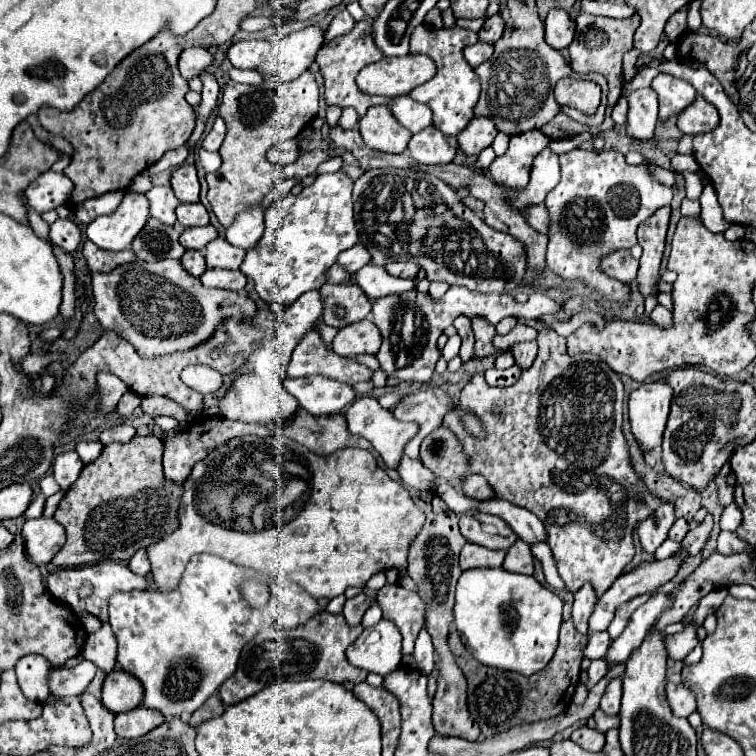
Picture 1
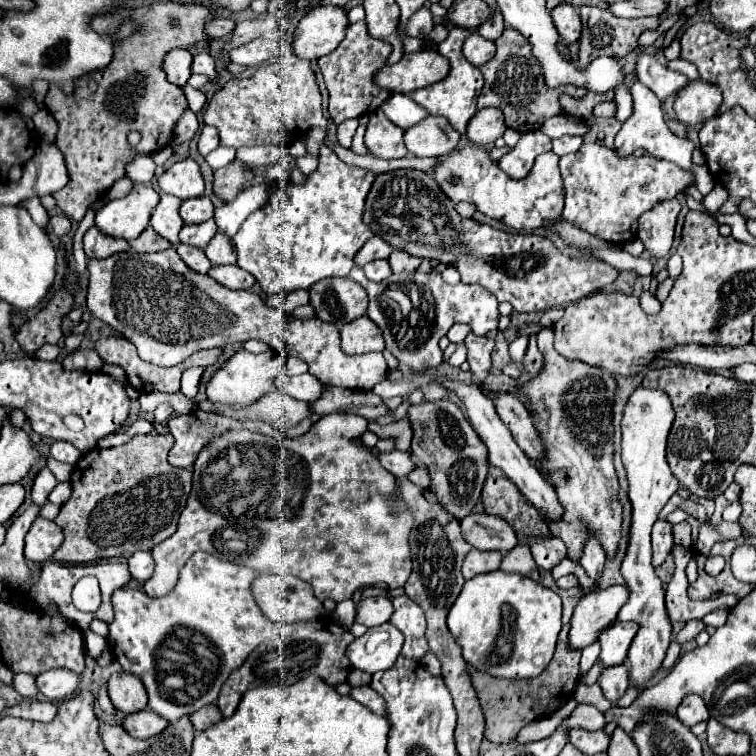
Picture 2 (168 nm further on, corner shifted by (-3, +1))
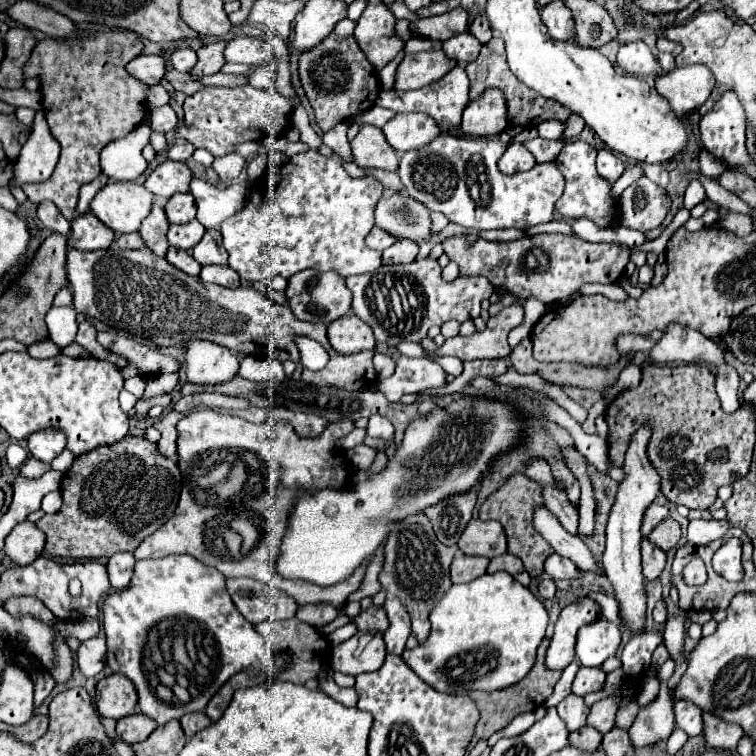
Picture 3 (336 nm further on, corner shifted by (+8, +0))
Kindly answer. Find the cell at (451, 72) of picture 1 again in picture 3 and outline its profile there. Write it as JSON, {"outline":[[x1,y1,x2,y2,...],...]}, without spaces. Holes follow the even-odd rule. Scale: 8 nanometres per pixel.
{"outline":[[462,66,452,68,452,72,448,72,444,78,440,78,438,82,432,82,420,90,408,90,408,92,400,92,400,90,388,90,388,92,380,92,380,98,376,98,376,104,390,108,394,112,424,112,430,114,436,124,440,126,442,132,450,132,454,128,460,126,460,118,462,118,462,110,468,104,468,76,464,72]]}

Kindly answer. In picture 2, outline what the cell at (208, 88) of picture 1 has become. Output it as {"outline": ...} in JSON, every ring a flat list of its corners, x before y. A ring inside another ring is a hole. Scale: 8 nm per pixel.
{"outline":[[199,53,195,55,193,59,193,65,191,65,193,73,203,73,209,77,209,81,215,81,217,79,217,71,215,71,215,61,209,53]]}

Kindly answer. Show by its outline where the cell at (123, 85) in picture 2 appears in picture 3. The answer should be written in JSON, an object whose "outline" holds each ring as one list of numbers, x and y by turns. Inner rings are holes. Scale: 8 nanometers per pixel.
{"outline":[[100,30,92,34,94,38,86,36,80,40,42,40,36,44,28,64,24,66,26,78,40,76,42,78,42,110,46,114,46,122,50,126,52,136,60,142,60,160,56,164,56,170,52,172,52,178,48,182,32,184,32,186,22,186,24,194,28,196,30,202,38,204,42,200,52,200,64,218,72,220,76,202,78,202,78,190,82,184,94,180,100,174,100,152,102,148,132,132,146,116,146,84,138,82,128,74,128,120,126,120,126,62,136,58,142,52,142,38,134,32,118,32,118,30]]}

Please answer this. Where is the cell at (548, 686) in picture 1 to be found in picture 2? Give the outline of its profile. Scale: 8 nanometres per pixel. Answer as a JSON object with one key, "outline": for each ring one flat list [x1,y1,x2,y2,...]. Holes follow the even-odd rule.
{"outline":[[563,625,561,633,559,633,559,641,557,641,557,651,553,657,553,661,557,659,557,677,551,669,545,669,535,679,507,681,501,677,491,677,487,673,479,673,477,669,471,669,471,665,467,665,467,671,471,675,473,687,477,691,477,697,481,701,483,715,485,715,485,737,493,743,515,743,517,733,525,725,529,725,545,715,551,715,553,711,563,707,579,685,579,657,581,657,581,651,577,651,577,649,571,651,571,647,569,647,569,625,567,627]]}

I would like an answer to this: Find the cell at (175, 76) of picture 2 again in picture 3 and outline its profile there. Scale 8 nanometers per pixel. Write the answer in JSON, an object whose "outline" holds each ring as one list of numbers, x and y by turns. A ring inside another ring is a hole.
{"outline":[[136,56,126,66,128,74,132,74,136,80,152,86,158,84,164,78,164,58,162,56]]}

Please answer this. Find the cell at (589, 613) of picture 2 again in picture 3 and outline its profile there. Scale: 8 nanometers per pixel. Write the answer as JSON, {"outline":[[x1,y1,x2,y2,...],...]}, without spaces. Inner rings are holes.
{"outline":[[580,598,560,612,554,636,550,640,550,648,546,652,546,666,550,670,564,670,576,658,576,632,584,624,594,622,598,614,600,606,592,598]]}

